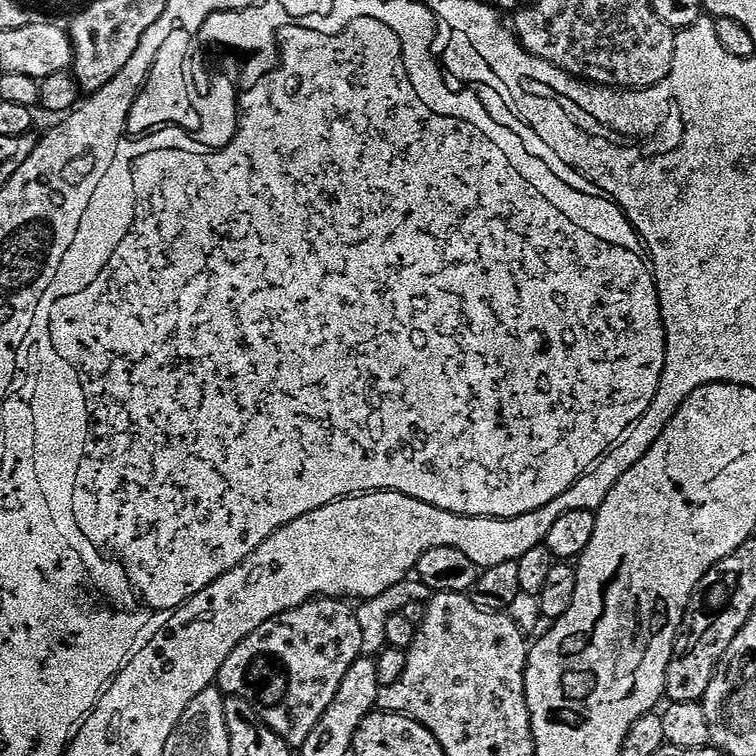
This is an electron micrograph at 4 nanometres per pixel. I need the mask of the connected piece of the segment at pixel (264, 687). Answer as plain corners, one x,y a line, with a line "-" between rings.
317,598
307,600
296,608
286,610
262,626
251,629
240,643
233,647
230,658
218,669
218,687
225,696
246,698
256,708
256,712
294,750
304,745
310,738
310,730
318,726
318,718
326,714
326,706
334,702
346,670
360,659
363,650
361,627
356,617
356,608
340,598

